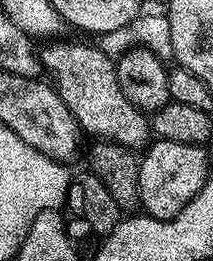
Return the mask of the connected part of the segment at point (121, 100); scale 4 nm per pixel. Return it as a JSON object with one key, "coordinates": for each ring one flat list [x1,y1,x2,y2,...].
{"coordinates":[[56,40,49,42,54,44,40,49,41,67,46,73,53,72,51,83,59,98,67,102,67,110,75,114,81,129,88,135,90,132,93,138,110,140,124,148,140,149,150,139,151,120,123,94,111,57,100,47,76,44,73,40]]}

